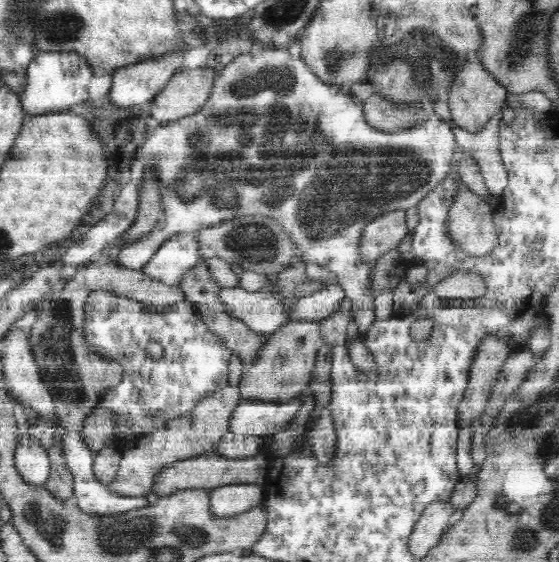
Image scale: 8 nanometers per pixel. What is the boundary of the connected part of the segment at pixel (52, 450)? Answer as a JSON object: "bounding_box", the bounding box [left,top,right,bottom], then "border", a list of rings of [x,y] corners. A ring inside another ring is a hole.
{"bounding_box":[46,438,74,503],"border":[[[55,438],[54,445],[47,449],[47,457],[49,458],[49,475],[46,488],[57,495],[53,495],[55,499],[63,499],[65,503],[73,498],[74,477],[67,467],[63,450],[61,449],[61,441]]]}

